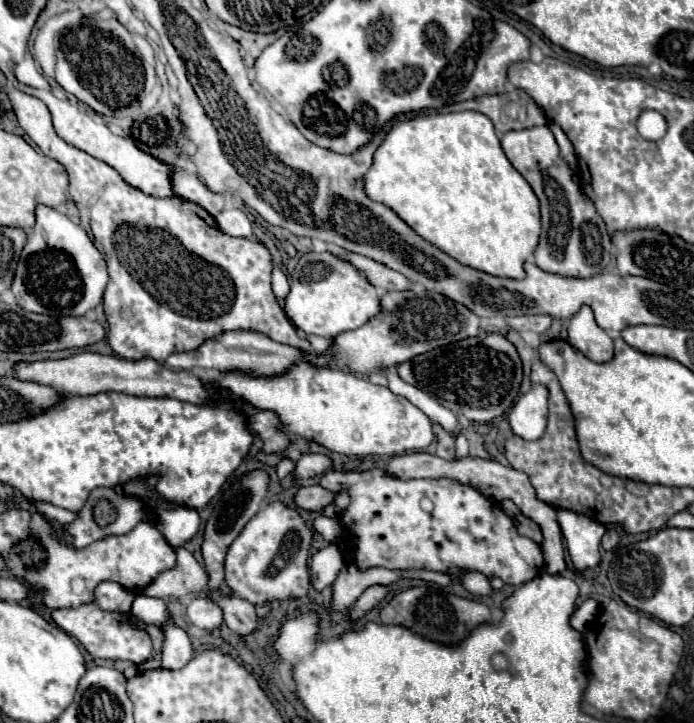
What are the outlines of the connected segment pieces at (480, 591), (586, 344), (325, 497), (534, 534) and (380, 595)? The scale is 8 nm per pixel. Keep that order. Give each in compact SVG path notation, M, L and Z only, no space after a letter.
M464 572L458 578L464 584L464 588L474 596L490 596L492 594L492 586L490 586L488 578L482 576L480 572Z
M582 306L568 322L568 342L592 362L608 362L614 356L612 338L596 326L594 314Z
M304 486L294 494L294 504L300 510L308 510L308 512L324 512L324 508L328 504L332 504L332 500L336 498L336 494L324 490L322 486Z
M518 514L518 516L514 516L514 524L516 524L518 534L534 540L536 544L542 544L542 528L534 520L530 520L524 514Z
M382 584L368 586L350 608L350 620L358 622L360 618L364 618L372 608L376 608L388 596L388 592L390 592L390 586L382 586Z

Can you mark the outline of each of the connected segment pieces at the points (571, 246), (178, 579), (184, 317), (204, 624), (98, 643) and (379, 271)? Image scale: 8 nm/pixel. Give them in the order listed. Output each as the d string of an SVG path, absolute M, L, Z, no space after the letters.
M548 126L510 130L502 134L500 144L506 158L528 180L540 200L542 236L534 252L536 266L550 274L566 278L592 278L606 272L612 242L606 232L604 220L598 216L594 204L590 204L590 200L582 196L580 186L572 182L572 174L558 154L558 144Z
M176 548L176 566L158 574L142 592L154 598L180 598L188 600L206 588L208 576L204 566L186 548Z
M8 88L8 96L24 132L46 156L58 160L66 168L70 178L70 196L80 210L82 228L88 232L108 264L110 280L104 292L104 314L108 318L108 344L120 358L154 358L164 364L170 354L196 350L206 340L230 330L260 332L274 342L310 348L310 344L296 334L296 328L286 318L272 292L272 258L260 242L226 236L220 232L214 218L198 204L190 204L178 196L152 198L138 188L132 188L112 166L66 144L54 132L50 112L42 100L18 92L16 88Z
M208 594L192 598L186 606L186 616L194 626L204 630L216 630L222 624L222 608Z
M94 602L82 604L78 608L54 610L52 618L62 630L66 630L70 636L74 636L94 658L130 660L134 664L142 664L144 660L148 660L152 656L152 642L150 642L150 636L146 632L136 630L126 616L122 616L122 622L120 622L118 614L100 610Z
M350 252L338 254L338 256L346 262L350 262L372 286L376 286L380 290L406 290L406 286L408 286L408 280L402 274L398 274L398 272L386 268L384 264L378 264L366 256L350 254Z

